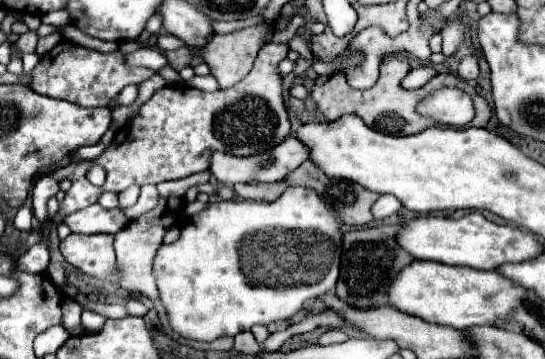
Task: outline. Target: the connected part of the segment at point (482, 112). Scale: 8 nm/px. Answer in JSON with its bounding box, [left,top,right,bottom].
[310,58,492,136]

